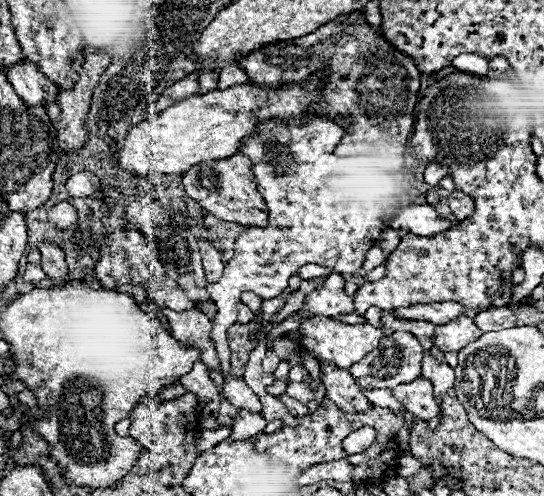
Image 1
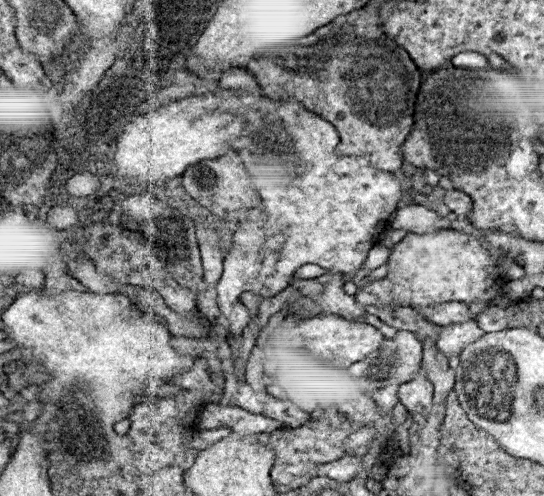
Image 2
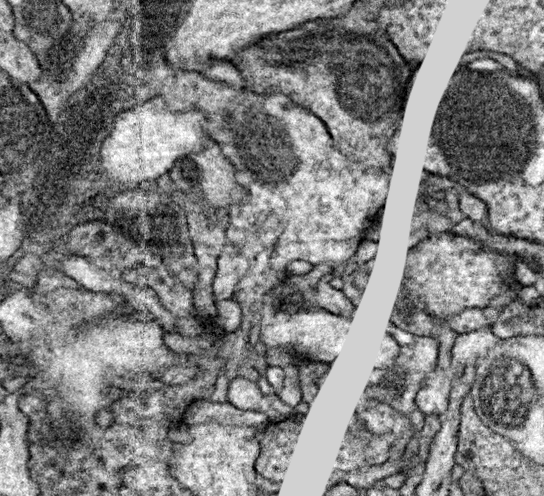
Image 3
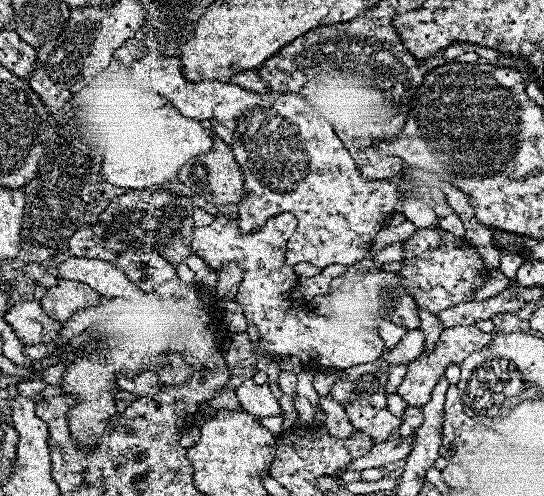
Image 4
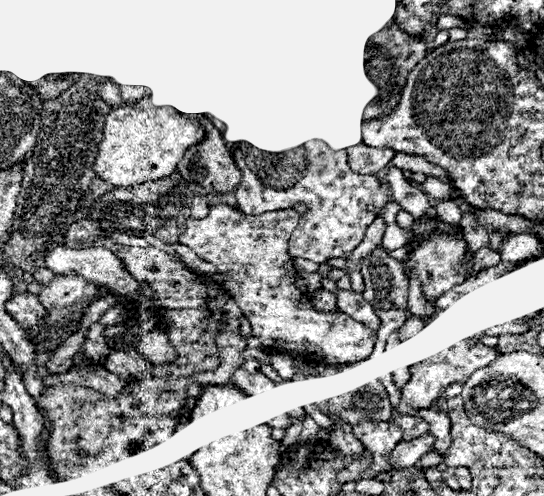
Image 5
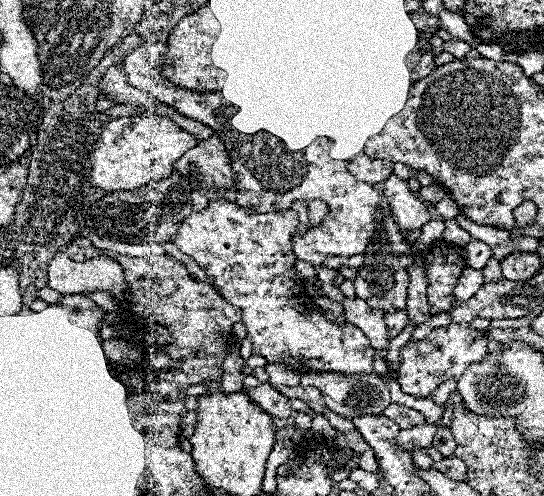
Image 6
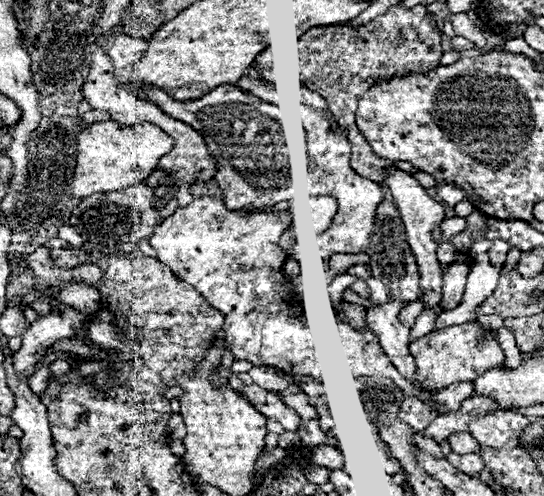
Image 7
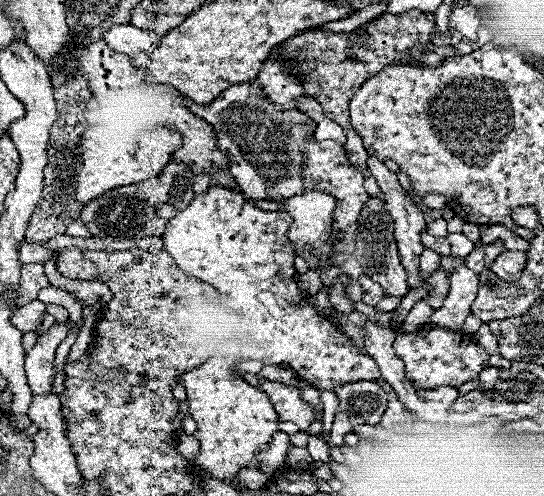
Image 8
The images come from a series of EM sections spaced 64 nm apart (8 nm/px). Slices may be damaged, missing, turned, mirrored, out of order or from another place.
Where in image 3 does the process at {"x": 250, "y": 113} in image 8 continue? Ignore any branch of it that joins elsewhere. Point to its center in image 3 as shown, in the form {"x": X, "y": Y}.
{"x": 327, "y": 206}

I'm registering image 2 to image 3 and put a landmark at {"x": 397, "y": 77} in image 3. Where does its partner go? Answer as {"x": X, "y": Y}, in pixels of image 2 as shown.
{"x": 408, "y": 82}

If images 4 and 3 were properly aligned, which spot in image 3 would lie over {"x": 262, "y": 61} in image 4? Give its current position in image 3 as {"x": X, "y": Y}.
{"x": 242, "y": 53}

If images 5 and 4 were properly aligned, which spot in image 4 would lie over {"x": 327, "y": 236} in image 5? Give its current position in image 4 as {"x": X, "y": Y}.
{"x": 329, "y": 240}

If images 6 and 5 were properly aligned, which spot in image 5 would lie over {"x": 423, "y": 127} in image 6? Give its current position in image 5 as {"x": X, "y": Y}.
{"x": 418, "y": 113}

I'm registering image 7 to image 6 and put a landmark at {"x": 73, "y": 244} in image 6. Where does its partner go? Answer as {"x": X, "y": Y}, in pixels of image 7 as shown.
{"x": 59, "y": 246}

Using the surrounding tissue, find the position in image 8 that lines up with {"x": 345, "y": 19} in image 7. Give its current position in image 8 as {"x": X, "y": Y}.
{"x": 338, "y": 20}

